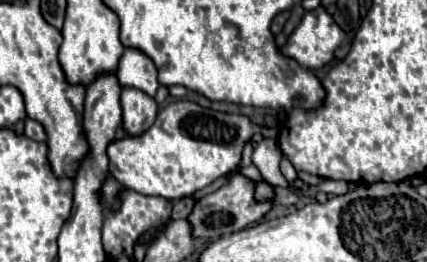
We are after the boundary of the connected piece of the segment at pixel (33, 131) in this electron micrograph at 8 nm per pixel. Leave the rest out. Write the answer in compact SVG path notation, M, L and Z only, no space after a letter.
M26 118L26 128L24 128L24 134L26 134L28 138L36 140L36 142L44 142L44 140L46 140L46 132L44 132L44 128L40 126L40 122L30 120L30 118Z

